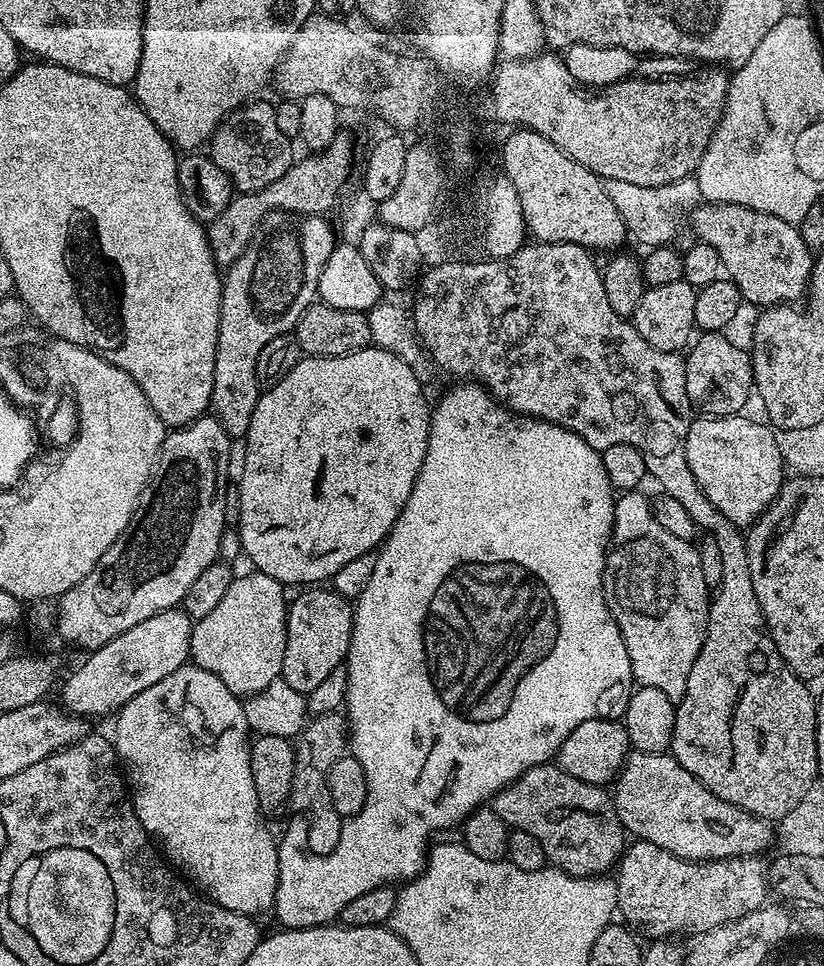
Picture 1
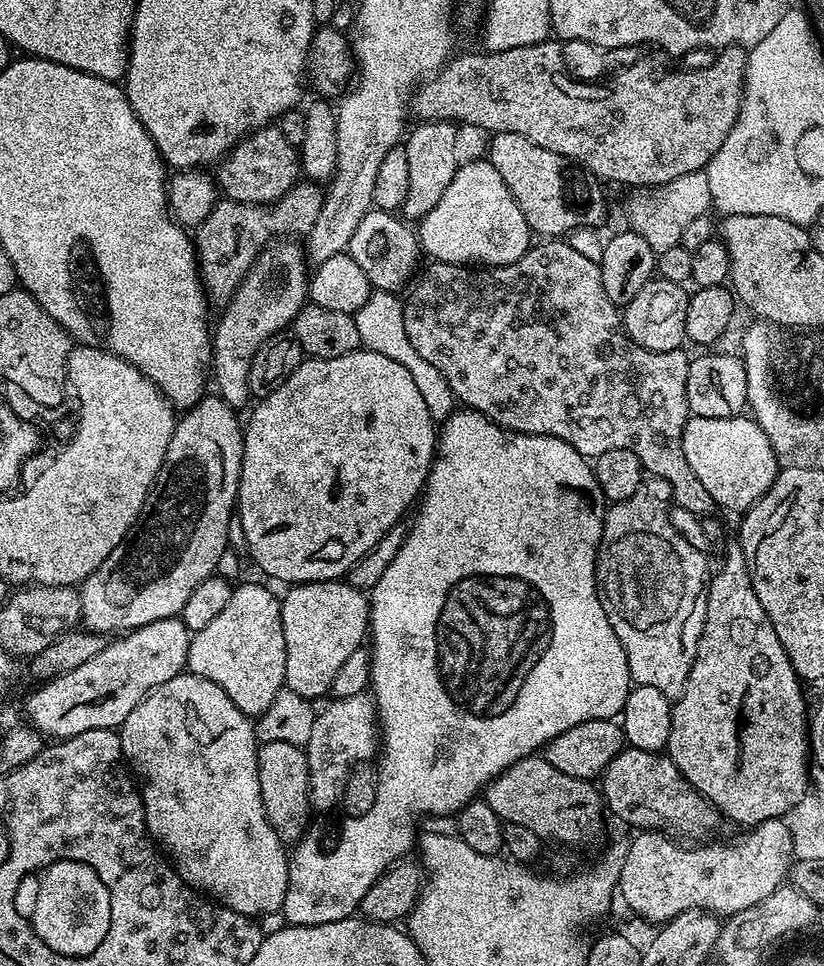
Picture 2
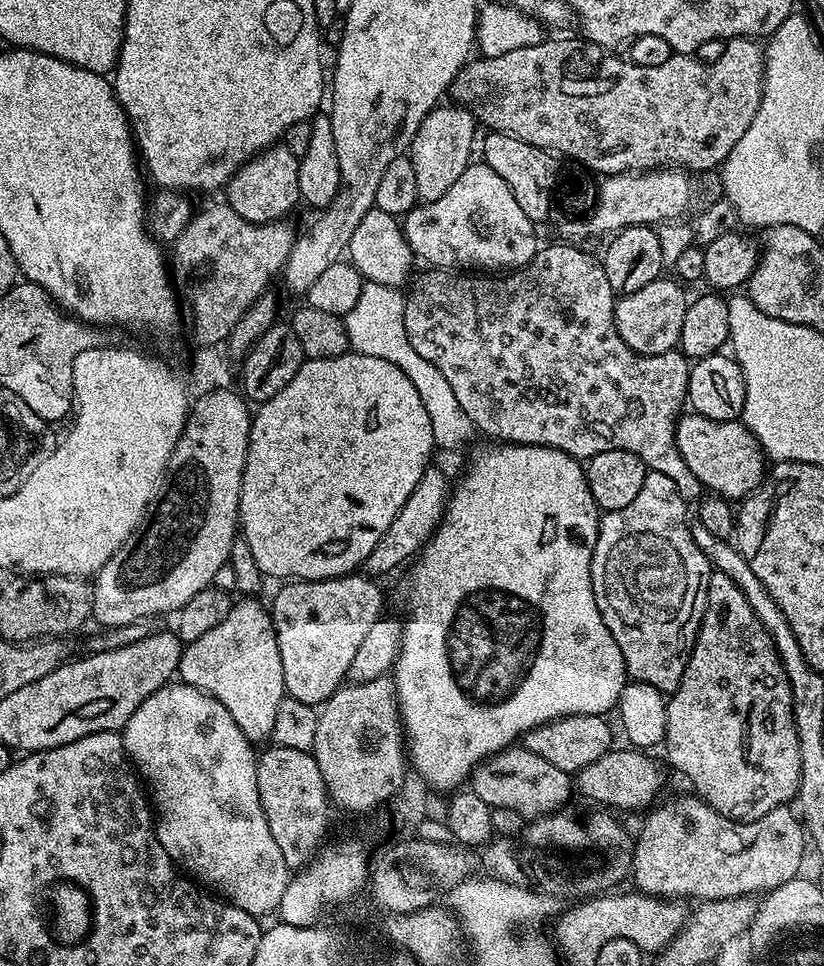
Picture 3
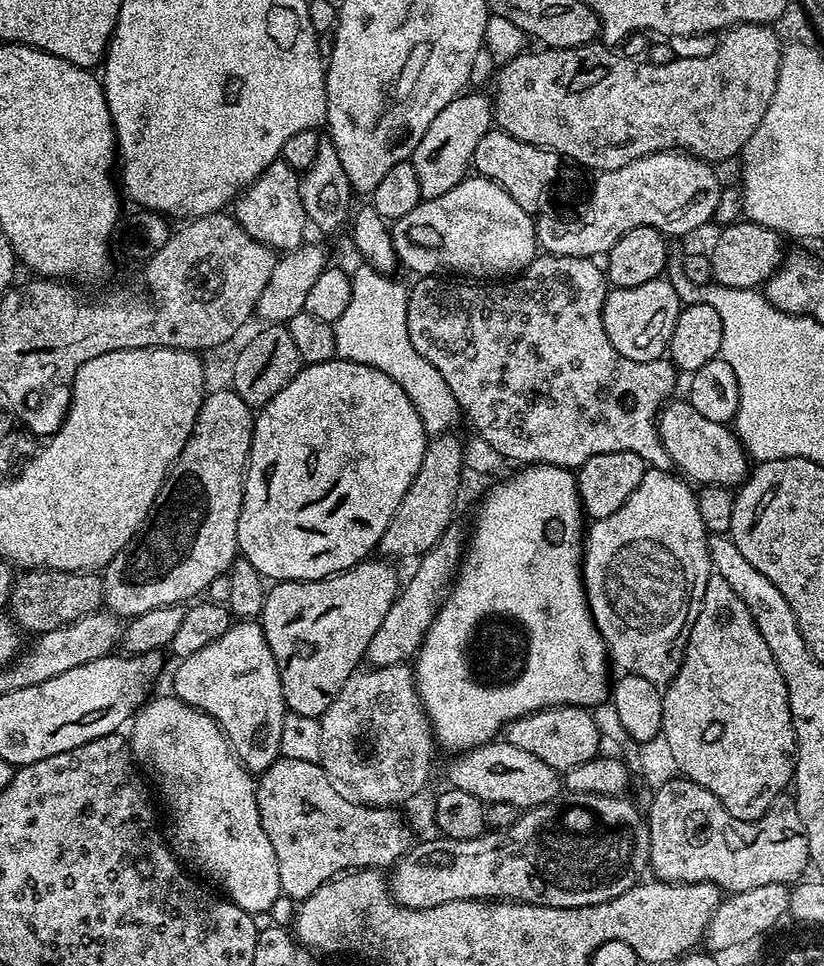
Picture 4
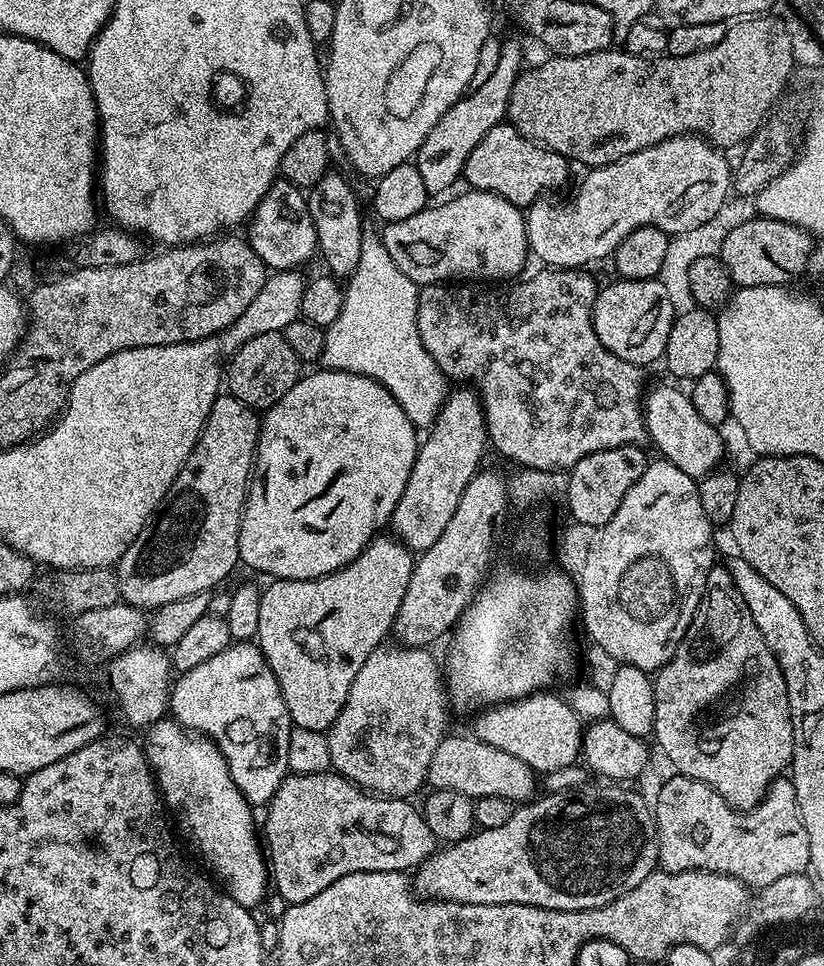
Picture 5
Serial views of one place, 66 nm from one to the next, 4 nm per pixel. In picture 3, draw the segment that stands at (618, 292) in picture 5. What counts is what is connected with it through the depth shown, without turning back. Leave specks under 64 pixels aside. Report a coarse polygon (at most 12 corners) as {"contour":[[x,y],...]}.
{"contour":[[675,279],[617,299],[616,329],[649,356],[679,345],[690,300]]}

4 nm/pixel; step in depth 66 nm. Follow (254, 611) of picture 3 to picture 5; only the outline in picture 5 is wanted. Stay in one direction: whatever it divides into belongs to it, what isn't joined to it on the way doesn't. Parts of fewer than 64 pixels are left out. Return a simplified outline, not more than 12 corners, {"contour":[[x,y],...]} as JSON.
{"contour":[[259,643],[179,673],[170,712],[267,805],[294,725]]}

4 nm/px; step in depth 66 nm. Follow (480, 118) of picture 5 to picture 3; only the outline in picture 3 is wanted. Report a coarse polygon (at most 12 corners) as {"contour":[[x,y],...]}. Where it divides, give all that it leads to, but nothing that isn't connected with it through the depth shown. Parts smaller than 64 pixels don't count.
{"contour":[[426,114],[410,149],[417,201],[442,198],[473,159],[476,117]]}

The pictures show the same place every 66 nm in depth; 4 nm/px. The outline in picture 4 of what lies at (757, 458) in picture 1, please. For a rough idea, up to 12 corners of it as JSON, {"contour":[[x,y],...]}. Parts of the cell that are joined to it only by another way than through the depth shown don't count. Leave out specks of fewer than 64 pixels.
{"contour":[[676,398],[660,437],[689,481],[739,486],[750,457],[728,424]]}

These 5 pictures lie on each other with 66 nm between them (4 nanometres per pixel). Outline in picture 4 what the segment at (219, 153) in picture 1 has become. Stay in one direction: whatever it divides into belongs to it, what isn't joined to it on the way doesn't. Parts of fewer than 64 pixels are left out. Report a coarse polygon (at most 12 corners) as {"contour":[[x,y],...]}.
{"contour":[[275,160],[234,201],[242,230],[280,254],[310,228],[300,178]]}

